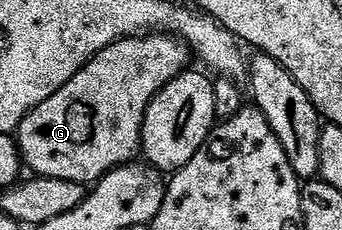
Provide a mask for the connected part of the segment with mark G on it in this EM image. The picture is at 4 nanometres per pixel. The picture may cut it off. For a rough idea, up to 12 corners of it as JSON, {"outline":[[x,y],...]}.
{"outline":[[127,36],[20,122],[36,176],[93,185],[139,155],[185,40]]}

